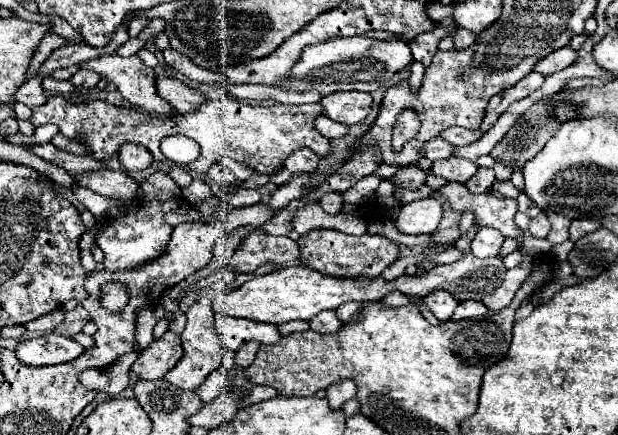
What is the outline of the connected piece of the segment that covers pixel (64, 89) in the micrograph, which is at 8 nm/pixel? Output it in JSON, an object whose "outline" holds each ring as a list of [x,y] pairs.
{"outline":[[[47,77],[43,81],[43,87],[51,93],[71,93],[73,91],[73,83],[71,81],[57,81],[53,77]]]}

